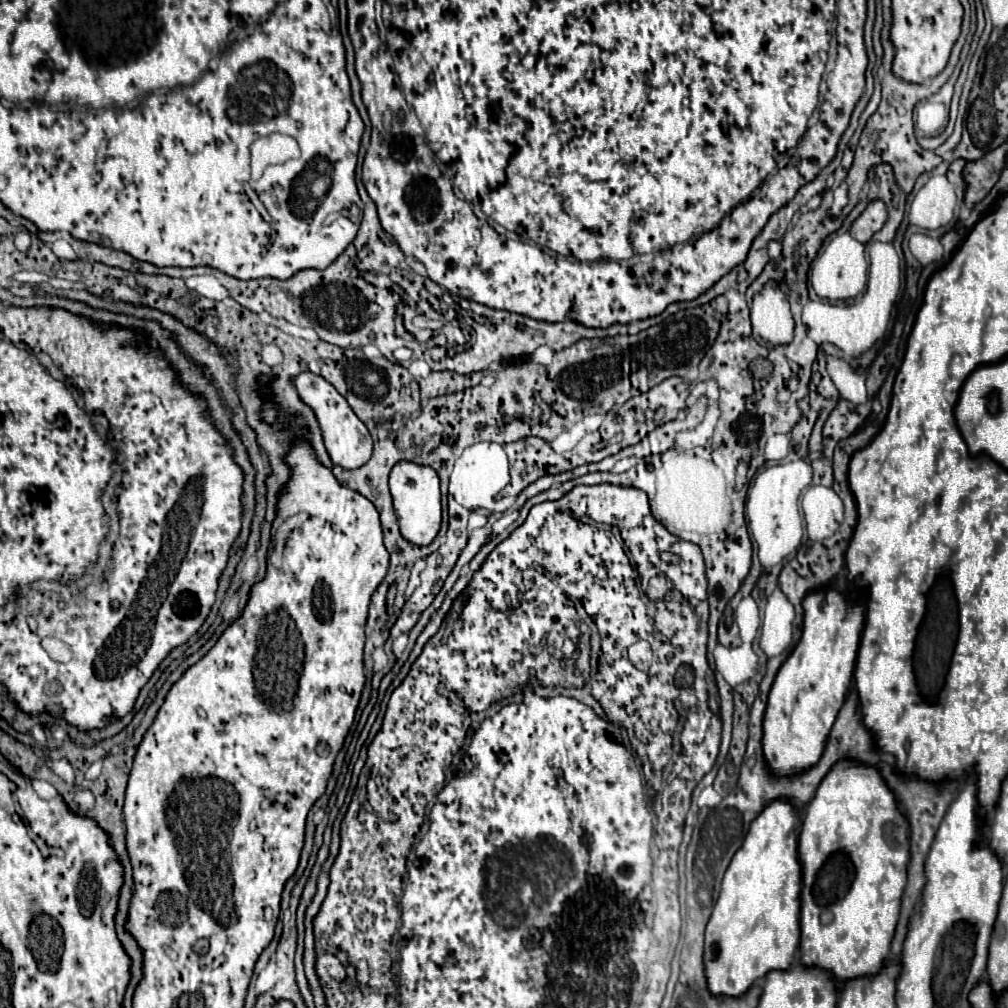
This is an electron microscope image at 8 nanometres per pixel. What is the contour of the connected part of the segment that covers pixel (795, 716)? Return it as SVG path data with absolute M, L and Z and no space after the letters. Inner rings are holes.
M833 587L809 593L803 607L805 623L801 641L773 681L763 719L763 753L765 761L769 761L769 773L775 777L793 777L821 759L825 737L829 737L829 729L853 681L863 629L863 607L847 603Z

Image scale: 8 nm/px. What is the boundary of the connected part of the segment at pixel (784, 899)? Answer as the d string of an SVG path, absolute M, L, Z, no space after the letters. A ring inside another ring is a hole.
M787 801L769 803L761 815L751 823L751 829L735 853L721 885L721 895L713 907L705 929L705 977L707 989L713 997L743 997L759 977L769 969L789 969L797 957L799 947L799 893L801 867L797 861L795 829L799 815Z

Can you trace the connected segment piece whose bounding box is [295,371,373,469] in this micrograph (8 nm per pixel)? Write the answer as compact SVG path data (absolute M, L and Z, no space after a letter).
M301 373L295 379L297 391L301 395L301 399L313 407L317 421L323 429L323 439L325 439L325 447L333 459L335 465L341 465L345 469L353 469L353 467L361 467L373 451L373 439L367 431L367 427L357 419L357 415L353 413L353 409L347 405L347 401L335 391L335 387L331 383L327 383L323 377L313 375L313 373Z

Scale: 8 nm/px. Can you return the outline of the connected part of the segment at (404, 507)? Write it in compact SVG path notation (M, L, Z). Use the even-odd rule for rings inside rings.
M399 461L389 473L389 489L401 535L413 545L429 545L441 529L441 491L437 471L413 461Z

